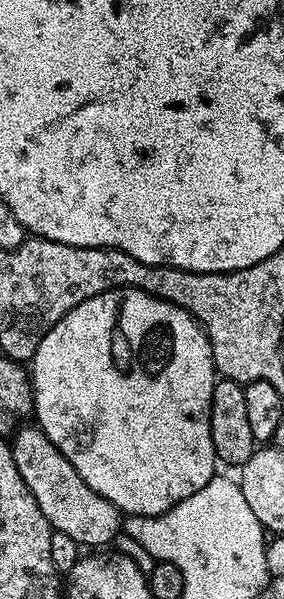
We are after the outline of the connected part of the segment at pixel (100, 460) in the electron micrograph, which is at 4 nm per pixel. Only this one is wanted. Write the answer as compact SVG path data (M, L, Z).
M111 289L102 291L102 295L94 295L78 307L74 307L38 343L38 351L30 362L30 380L32 383L32 403L34 406L34 421L45 435L74 463L74 471L86 479L86 487L94 487L102 499L110 499L114 507L118 507L121 514L129 517L153 517L170 511L182 499L190 499L194 491L202 491L210 479L217 476L218 462L214 443L210 435L210 403L212 392L218 380L214 355L210 347L210 339L204 334L200 322L180 305L170 303L161 297L150 295L144 289Z

